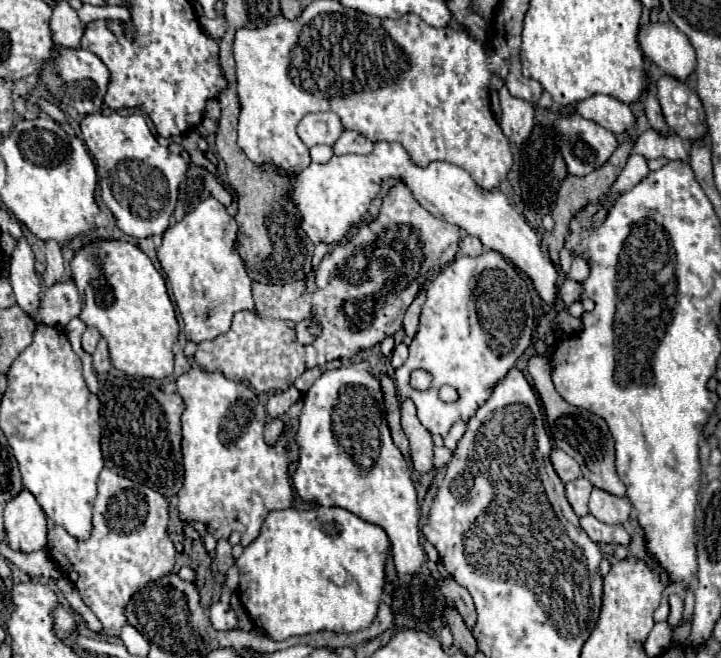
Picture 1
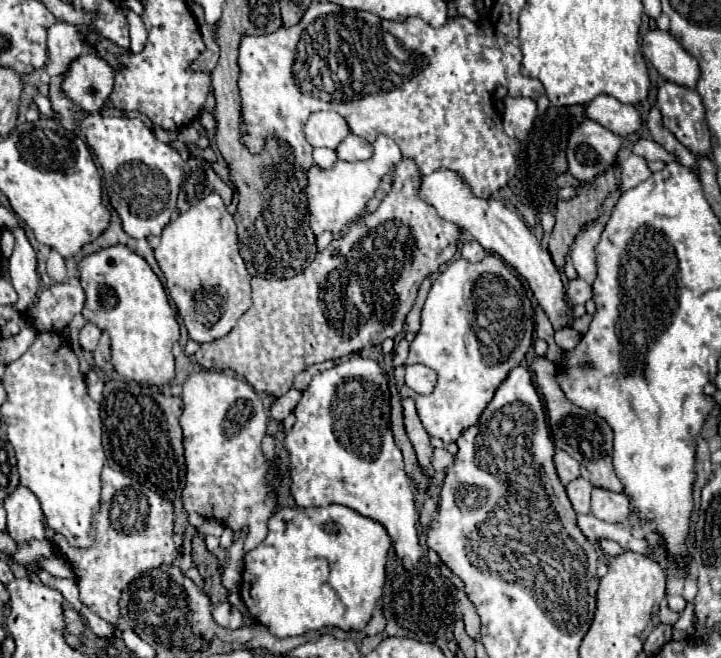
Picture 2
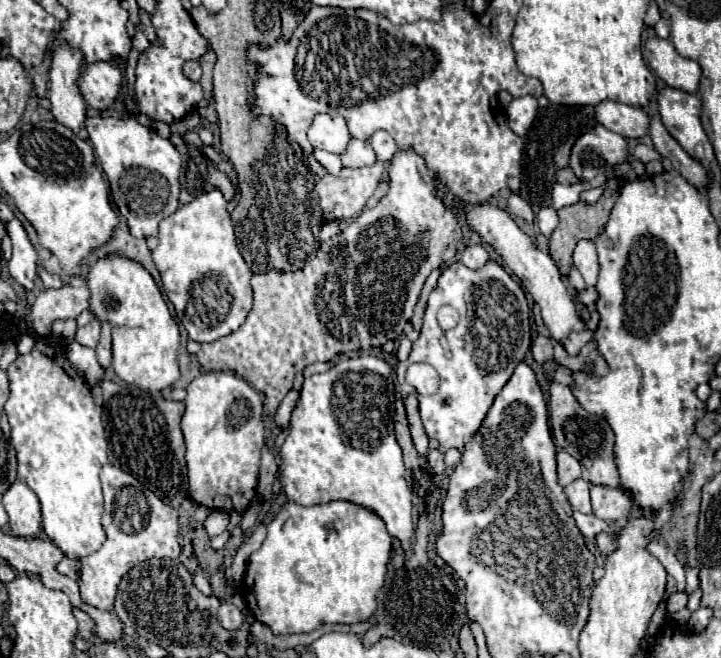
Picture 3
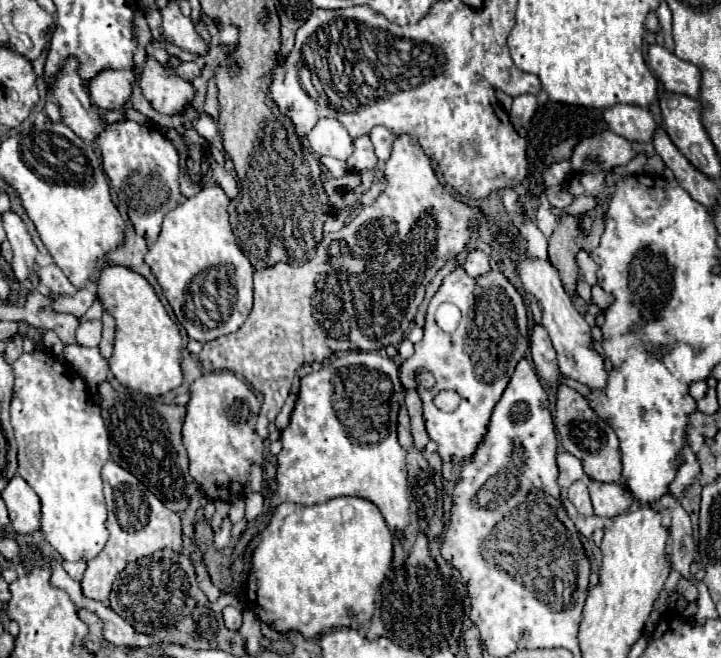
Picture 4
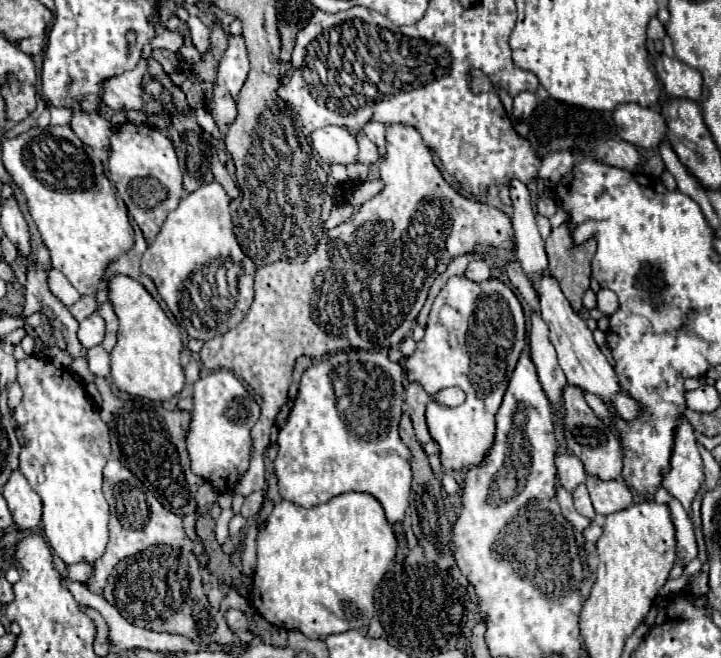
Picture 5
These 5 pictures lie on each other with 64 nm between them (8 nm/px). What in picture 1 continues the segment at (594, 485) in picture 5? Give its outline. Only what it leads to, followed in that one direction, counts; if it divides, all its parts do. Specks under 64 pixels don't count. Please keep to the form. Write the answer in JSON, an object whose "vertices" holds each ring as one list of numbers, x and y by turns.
{"vertices":[[600,488,592,490,588,508,590,514,604,524,624,524,632,512,632,504,628,498,612,496]]}

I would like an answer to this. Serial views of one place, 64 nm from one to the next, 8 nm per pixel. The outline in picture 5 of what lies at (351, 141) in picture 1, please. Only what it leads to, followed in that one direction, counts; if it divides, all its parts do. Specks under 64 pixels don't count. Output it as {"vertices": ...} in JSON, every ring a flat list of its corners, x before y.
{"vertices":[[360,134,356,140,358,140,358,156,356,156,356,162,362,162,362,164,376,164,376,162,380,160,376,144,372,144,364,134]]}

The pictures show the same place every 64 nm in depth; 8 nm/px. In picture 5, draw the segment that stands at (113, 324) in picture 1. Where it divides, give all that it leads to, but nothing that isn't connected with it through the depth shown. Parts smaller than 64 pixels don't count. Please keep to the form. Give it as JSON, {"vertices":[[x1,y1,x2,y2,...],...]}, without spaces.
{"vertices":[[116,274,108,278,108,302,112,304,120,328,118,342,110,352,112,380,118,390,128,392,132,396,142,396,148,400,170,400,184,386,184,372,180,366,180,330,172,320,164,314,160,304,152,298,152,294,134,278]]}

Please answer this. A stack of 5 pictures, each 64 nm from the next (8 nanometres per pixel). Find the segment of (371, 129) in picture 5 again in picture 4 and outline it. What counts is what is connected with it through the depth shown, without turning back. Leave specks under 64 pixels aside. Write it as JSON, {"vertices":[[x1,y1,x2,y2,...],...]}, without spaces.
{"vertices":[[376,126,372,130,372,144,374,144,374,150,378,152,378,160,388,160,390,158,390,152,392,152,392,132,388,132,386,128,380,128]]}

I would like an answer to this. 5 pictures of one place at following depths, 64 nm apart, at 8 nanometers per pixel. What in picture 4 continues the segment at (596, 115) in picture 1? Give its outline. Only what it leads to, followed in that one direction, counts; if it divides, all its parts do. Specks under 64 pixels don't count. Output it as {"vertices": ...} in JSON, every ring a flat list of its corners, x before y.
{"vertices":[[630,104,608,106,602,110,602,118,614,134,624,136,630,142,650,142,652,132,658,128,658,122,652,118,650,110]]}

